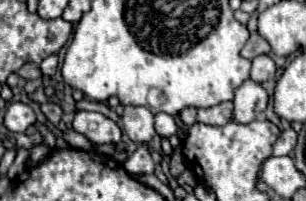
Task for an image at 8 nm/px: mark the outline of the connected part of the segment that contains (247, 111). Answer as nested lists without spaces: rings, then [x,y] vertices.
[[[248,79],[236,89],[234,119],[238,123],[254,121],[256,117],[260,117],[264,113],[266,103],[268,103],[268,93],[258,83]]]

